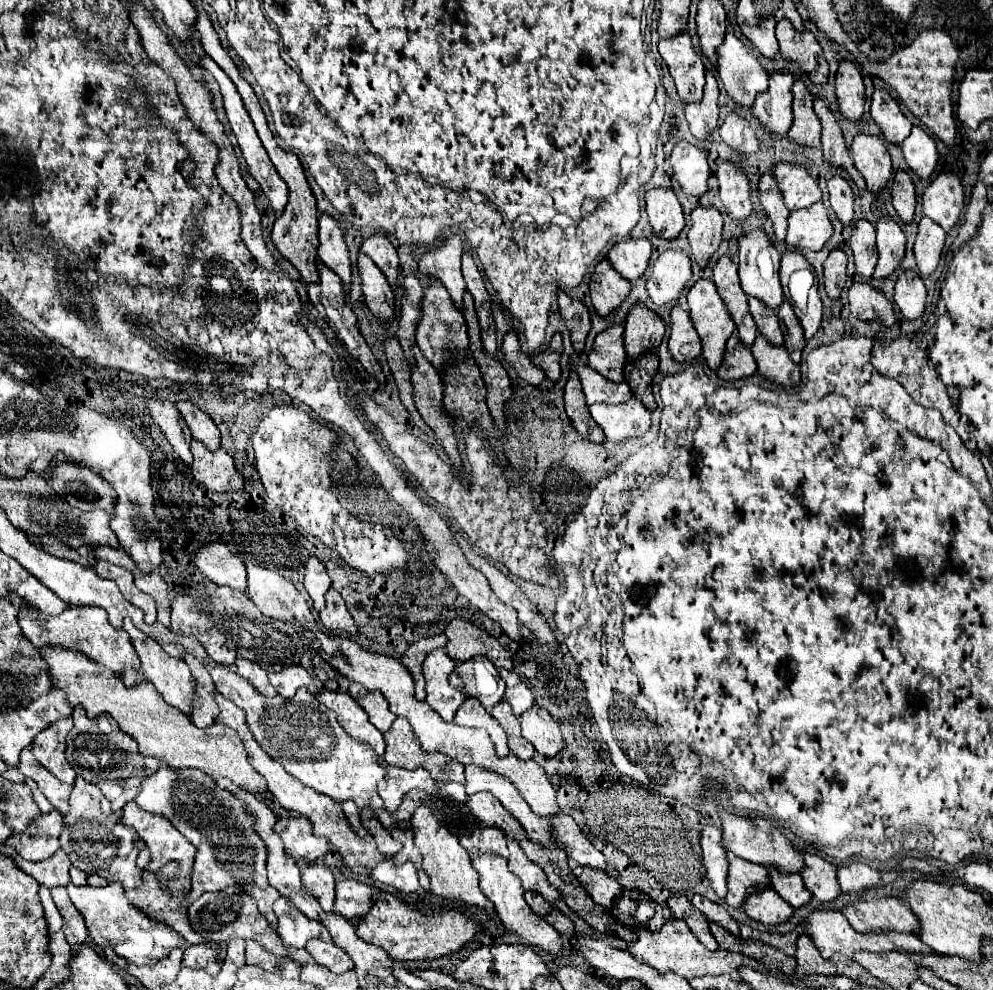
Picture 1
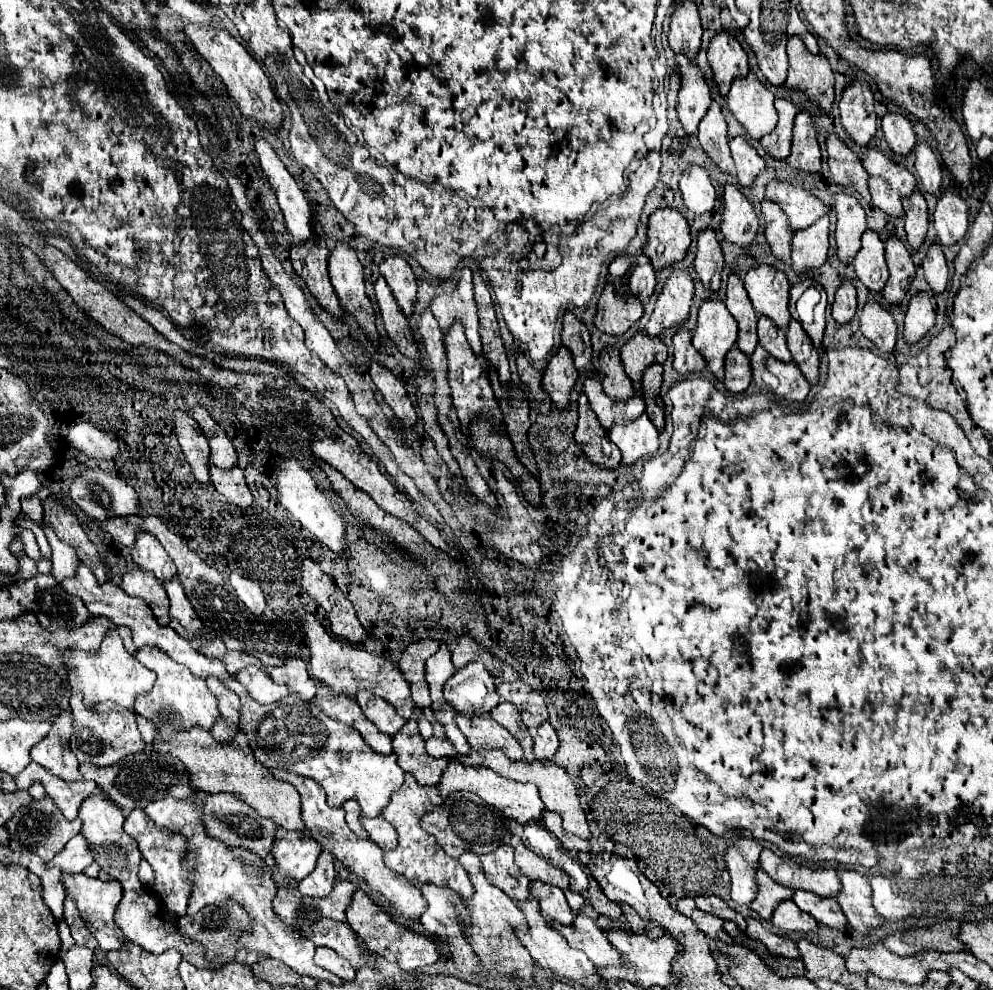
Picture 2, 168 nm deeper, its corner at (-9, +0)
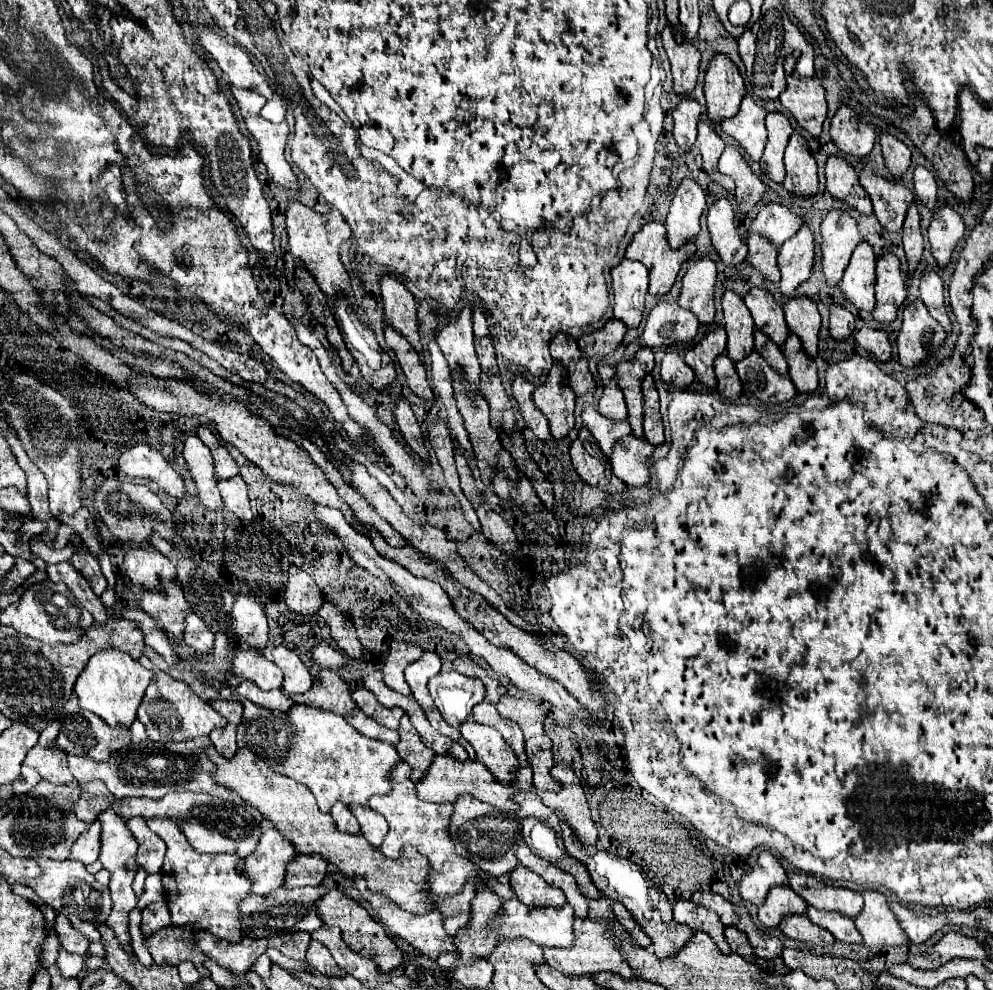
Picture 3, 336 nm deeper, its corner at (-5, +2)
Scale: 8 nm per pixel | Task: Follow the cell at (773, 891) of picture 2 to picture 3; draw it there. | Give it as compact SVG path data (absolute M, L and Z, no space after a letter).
M774 887L774 889L768 893L764 905L758 907L758 919L760 919L760 923L762 923L764 927L778 927L780 921L782 921L786 915L804 915L804 913L806 913L806 907L808 907L806 901L804 901L800 895L796 895L790 887Z

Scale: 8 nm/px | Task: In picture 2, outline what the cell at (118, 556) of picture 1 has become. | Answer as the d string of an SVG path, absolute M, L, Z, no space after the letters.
M170 579L164 581L164 589L170 599L170 627L184 639L194 639L196 633L204 633L204 625L186 597L182 583Z

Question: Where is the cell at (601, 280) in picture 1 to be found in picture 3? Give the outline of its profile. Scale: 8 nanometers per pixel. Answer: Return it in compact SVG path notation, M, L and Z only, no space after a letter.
M610 319L600 331L584 335L578 339L578 347L582 349L584 357L606 357L610 355L620 343L626 333L626 325L622 321Z

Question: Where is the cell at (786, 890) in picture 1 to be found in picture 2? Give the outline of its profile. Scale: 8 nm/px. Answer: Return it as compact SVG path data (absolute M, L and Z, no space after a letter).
M794 891L792 901L808 915L812 915L816 921L828 925L828 927L836 927L836 929L844 929L846 927L846 917L842 913L842 909L838 907L836 899L824 899L818 895L812 895L810 891Z

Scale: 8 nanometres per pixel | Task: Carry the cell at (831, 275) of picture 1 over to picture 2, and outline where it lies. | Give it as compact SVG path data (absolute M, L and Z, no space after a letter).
M842 279L838 291L836 291L836 299L832 305L832 317L838 323L848 323L856 313L856 287L852 283L852 279Z

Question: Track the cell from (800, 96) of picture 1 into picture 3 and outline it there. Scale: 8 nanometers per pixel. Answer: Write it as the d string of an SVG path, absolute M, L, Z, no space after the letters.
M794 133L784 153L786 179L784 187L796 197L812 197L818 193L818 175L816 161L808 149L808 143L802 135Z

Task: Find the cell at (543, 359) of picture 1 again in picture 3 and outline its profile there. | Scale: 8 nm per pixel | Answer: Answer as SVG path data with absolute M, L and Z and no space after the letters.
M554 363L554 367L548 373L548 379L544 385L536 387L532 395L536 407L544 413L550 425L550 433L554 441L562 441L568 437L568 433L574 427L574 393L566 385L566 375L560 363Z

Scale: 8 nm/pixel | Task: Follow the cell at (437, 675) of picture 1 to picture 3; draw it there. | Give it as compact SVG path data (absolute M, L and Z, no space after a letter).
M424 653L418 661L414 661L412 665L406 667L406 683L410 685L414 699L416 699L416 701L420 703L420 707L424 709L424 713L426 713L430 725L432 725L438 733L450 737L452 741L458 741L458 743L468 751L468 755L470 755L470 759L472 759L472 757L474 757L472 745L460 735L458 729L448 727L448 723L444 723L444 719L440 717L440 711L434 707L434 701L432 701L432 697L430 697L430 693L428 693L426 683L428 683L430 677L434 677L436 673L440 673L440 667L442 667L442 661L440 661L440 657L438 657L436 653Z

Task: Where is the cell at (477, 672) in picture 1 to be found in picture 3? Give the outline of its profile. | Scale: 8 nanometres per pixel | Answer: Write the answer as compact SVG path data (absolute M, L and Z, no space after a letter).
M456 671L438 673L432 677L428 681L428 691L442 719L452 727L460 727L464 721L468 721L472 707L484 699L482 683Z

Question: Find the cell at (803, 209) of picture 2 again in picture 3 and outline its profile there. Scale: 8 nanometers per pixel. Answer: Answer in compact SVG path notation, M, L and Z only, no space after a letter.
M766 203L762 205L760 213L754 217L750 225L750 233L758 233L764 239L768 239L772 245L782 247L784 241L796 235L802 223L804 219L792 213L788 207L778 205L778 203Z

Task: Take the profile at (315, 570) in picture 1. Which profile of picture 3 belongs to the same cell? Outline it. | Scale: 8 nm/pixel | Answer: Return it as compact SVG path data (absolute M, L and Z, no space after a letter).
M290 567L288 571L288 583L286 583L286 593L284 593L284 603L300 615L314 615L318 613L320 605L324 603L322 593L314 579L304 573L298 567Z

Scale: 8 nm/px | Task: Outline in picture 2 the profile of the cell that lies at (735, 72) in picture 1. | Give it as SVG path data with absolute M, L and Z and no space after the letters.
M750 69L744 79L734 79L726 103L730 113L748 129L754 139L768 135L776 125L774 93Z

